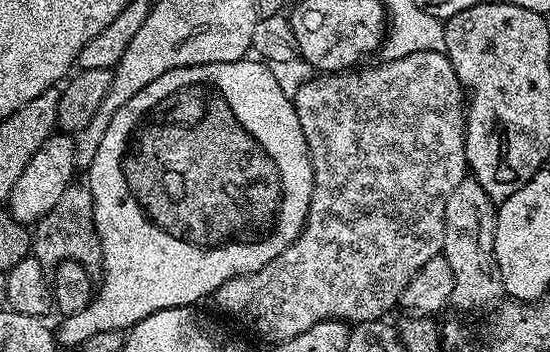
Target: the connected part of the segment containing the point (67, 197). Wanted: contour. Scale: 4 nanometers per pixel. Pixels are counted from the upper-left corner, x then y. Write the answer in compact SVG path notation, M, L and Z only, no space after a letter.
M75 181L60 193L60 201L48 209L48 213L39 219L32 227L32 255L40 261L40 265L47 269L53 269L67 259L76 261L88 269L92 277L98 277L102 274L102 246L100 237L96 233L96 221L94 220L94 198L90 192L89 186L85 182Z

